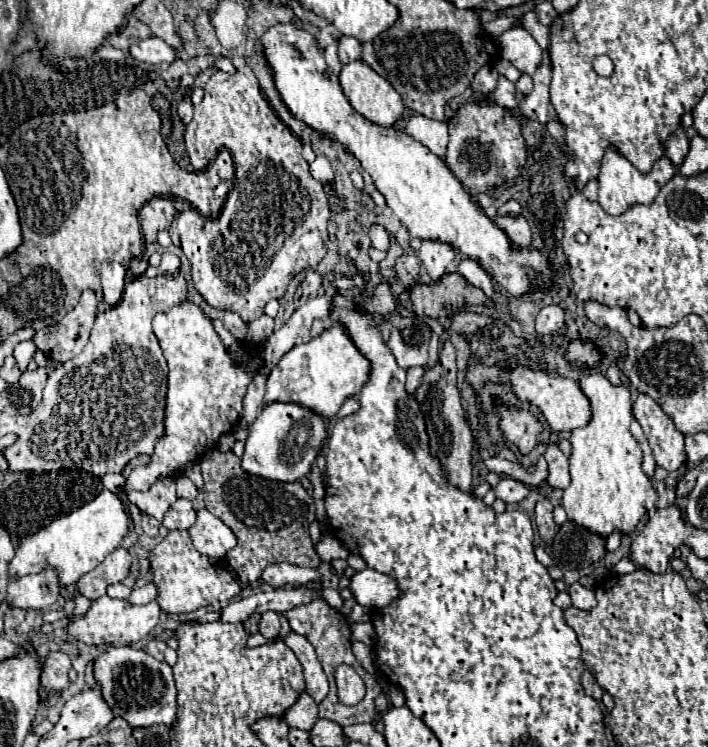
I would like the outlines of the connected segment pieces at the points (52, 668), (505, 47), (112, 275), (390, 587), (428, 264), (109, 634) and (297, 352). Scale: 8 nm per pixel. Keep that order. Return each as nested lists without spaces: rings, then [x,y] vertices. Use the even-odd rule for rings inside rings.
[[[51,652],[41,672],[41,684],[47,690],[65,690],[69,686],[67,672],[71,668],[69,656],[63,652]]]
[[[509,28],[499,38],[495,38],[495,42],[499,44],[499,56],[509,60],[519,72],[533,74],[539,68],[543,50],[525,28]]]
[[[119,262],[101,264],[101,286],[107,304],[115,306],[119,302],[119,296],[123,294],[123,282],[125,282],[125,268]]]
[[[369,568],[355,572],[349,590],[353,592],[355,600],[365,608],[385,608],[391,600],[399,596],[397,584],[391,576],[379,574],[377,570]]]
[[[437,240],[421,242],[419,260],[433,280],[439,280],[447,272],[447,268],[455,262],[455,258],[459,258],[459,252],[447,242],[437,242]]]
[[[101,596],[97,598],[89,612],[79,616],[79,618],[71,618],[69,626],[67,626],[67,634],[83,644],[89,646],[101,646],[101,644],[135,644],[141,638],[145,638],[157,624],[161,614],[161,608],[157,602],[145,604],[145,606],[131,606],[127,600],[115,600],[109,596]]]
[[[327,328],[323,334],[311,338],[307,344],[291,348],[273,366],[267,378],[263,408],[273,402],[295,402],[329,422],[339,412],[341,404],[359,392],[359,388],[367,382],[367,376],[367,358],[355,348],[355,344],[351,344],[351,340],[347,340],[343,328]]]

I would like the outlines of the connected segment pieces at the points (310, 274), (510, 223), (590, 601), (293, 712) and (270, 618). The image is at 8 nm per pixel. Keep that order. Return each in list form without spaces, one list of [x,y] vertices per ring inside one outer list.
[[[307,270],[307,276],[305,276],[305,280],[301,282],[303,296],[307,296],[307,298],[317,296],[317,292],[319,292],[319,288],[321,288],[321,282],[323,282],[323,278],[321,278],[321,274],[319,274],[317,270]]]
[[[497,216],[495,224],[507,234],[513,248],[525,248],[531,242],[531,226],[523,216]]]
[[[571,584],[567,592],[569,592],[571,600],[573,600],[573,606],[579,608],[579,610],[591,610],[597,604],[595,592],[589,590],[589,588],[583,588],[581,584]]]
[[[303,692],[299,696],[299,700],[285,712],[285,720],[289,726],[299,728],[299,730],[311,730],[317,722],[317,704],[313,702],[313,698]]]
[[[265,612],[261,616],[261,622],[259,622],[259,632],[265,636],[265,638],[275,638],[279,636],[279,614],[277,612]]]

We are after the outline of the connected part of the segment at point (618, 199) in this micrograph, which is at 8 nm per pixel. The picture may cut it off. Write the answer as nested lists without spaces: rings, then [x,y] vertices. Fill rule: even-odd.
[[[611,144],[601,160],[601,170],[599,170],[599,178],[597,178],[599,180],[599,204],[605,208],[605,212],[609,212],[613,216],[623,214],[633,204],[651,204],[651,200],[657,196],[659,188],[663,184],[667,184],[667,180],[671,180],[673,174],[675,174],[675,166],[667,156],[661,156],[653,164],[651,172],[643,174],[617,150],[617,146]]]

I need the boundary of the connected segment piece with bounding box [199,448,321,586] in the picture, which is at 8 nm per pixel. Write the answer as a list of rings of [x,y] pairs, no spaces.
[[[219,448],[205,452],[199,464],[205,480],[205,508],[223,520],[237,536],[237,546],[227,552],[227,562],[237,572],[241,584],[257,584],[261,572],[275,562],[303,568],[317,568],[321,564],[305,518],[311,498],[299,482],[279,484],[259,476],[247,476],[247,472],[241,470],[241,460],[233,452],[219,452]]]

